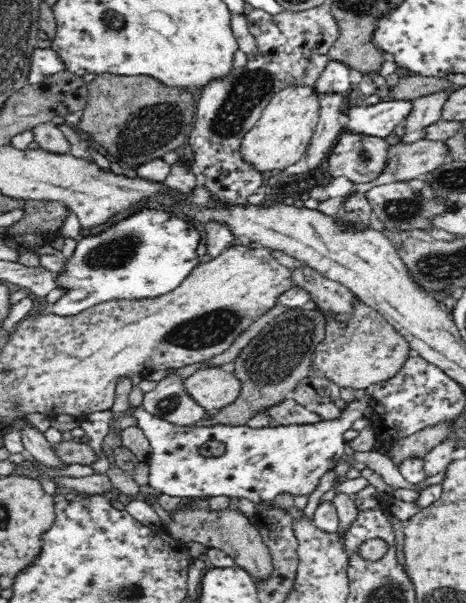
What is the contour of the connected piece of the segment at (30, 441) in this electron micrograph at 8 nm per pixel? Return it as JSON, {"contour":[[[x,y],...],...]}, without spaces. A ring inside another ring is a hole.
{"contour":[[[24,425],[20,429],[20,439],[25,448],[25,453],[30,453],[40,464],[50,468],[63,468],[65,463],[60,461],[58,455],[54,453],[53,445],[46,440],[37,428],[32,425]]]}

